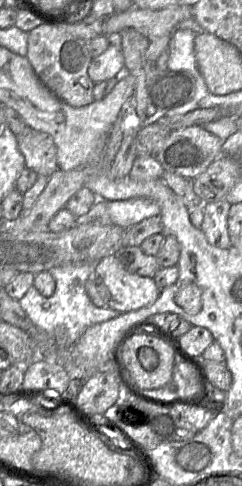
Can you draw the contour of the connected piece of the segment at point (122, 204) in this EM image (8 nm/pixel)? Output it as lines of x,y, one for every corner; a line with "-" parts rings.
147,198
108,201
106,205
111,222
124,229
160,214
159,205

